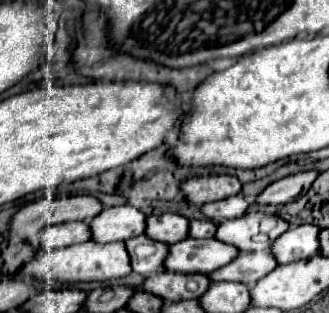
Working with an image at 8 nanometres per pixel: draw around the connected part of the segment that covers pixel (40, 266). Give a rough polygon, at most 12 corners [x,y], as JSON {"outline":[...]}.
{"outline":[[94,240],[38,254],[26,274],[114,280],[132,272],[124,242]]}

